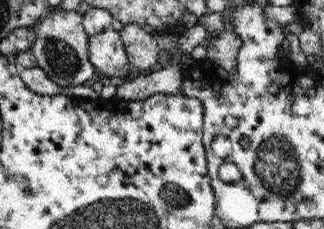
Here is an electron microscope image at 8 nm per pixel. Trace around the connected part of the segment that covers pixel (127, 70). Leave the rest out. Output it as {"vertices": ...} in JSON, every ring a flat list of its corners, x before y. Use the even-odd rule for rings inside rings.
{"vertices":[[108,29,88,37,88,56,96,72,117,81,132,77,134,67,128,60,120,32]]}

